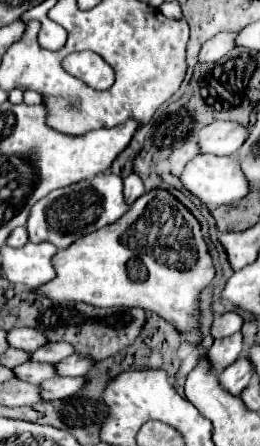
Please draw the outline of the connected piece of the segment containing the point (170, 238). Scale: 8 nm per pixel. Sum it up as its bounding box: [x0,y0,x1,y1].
[35,189,215,345]

